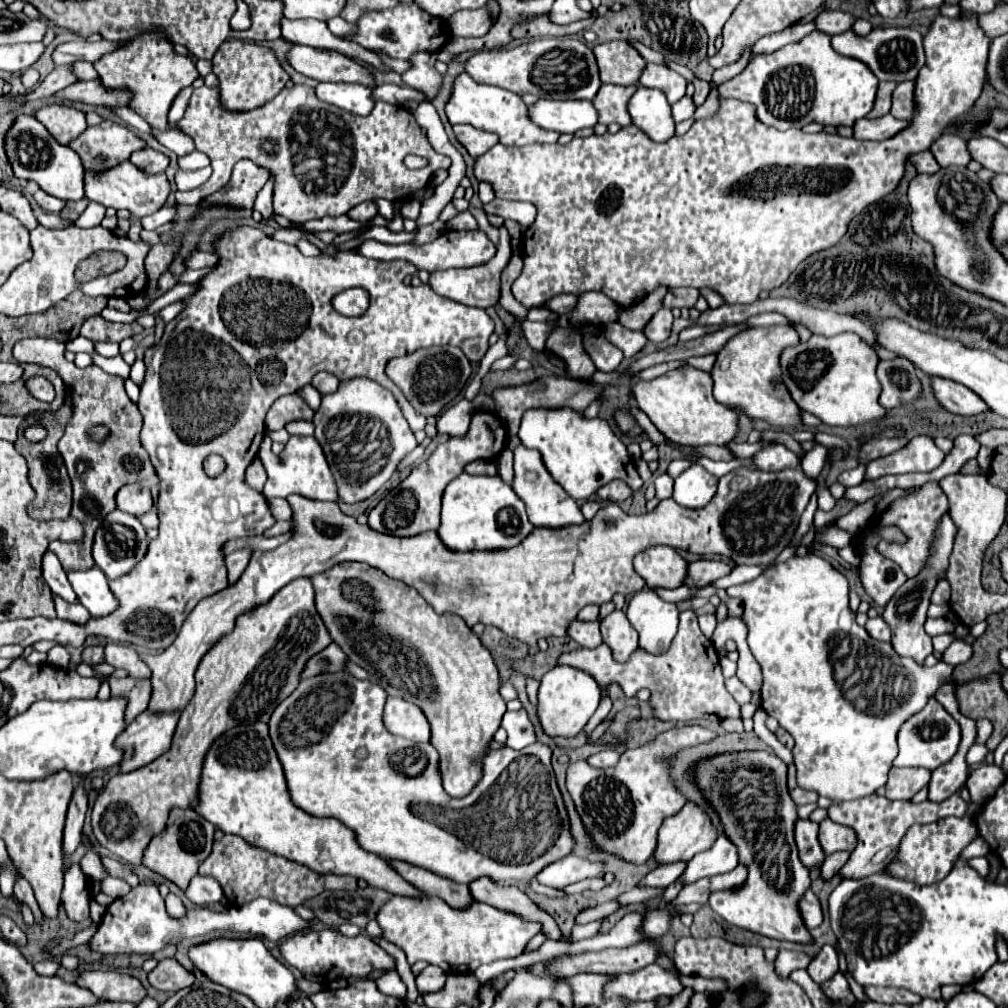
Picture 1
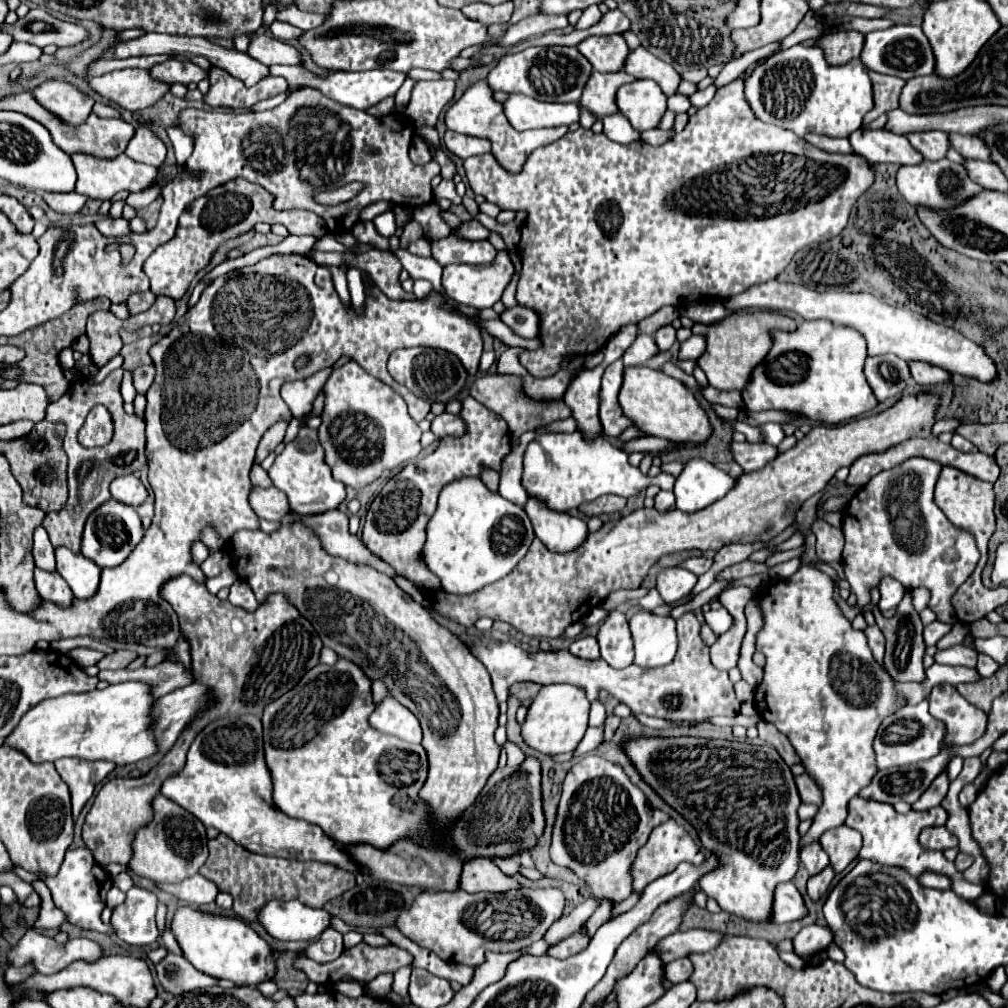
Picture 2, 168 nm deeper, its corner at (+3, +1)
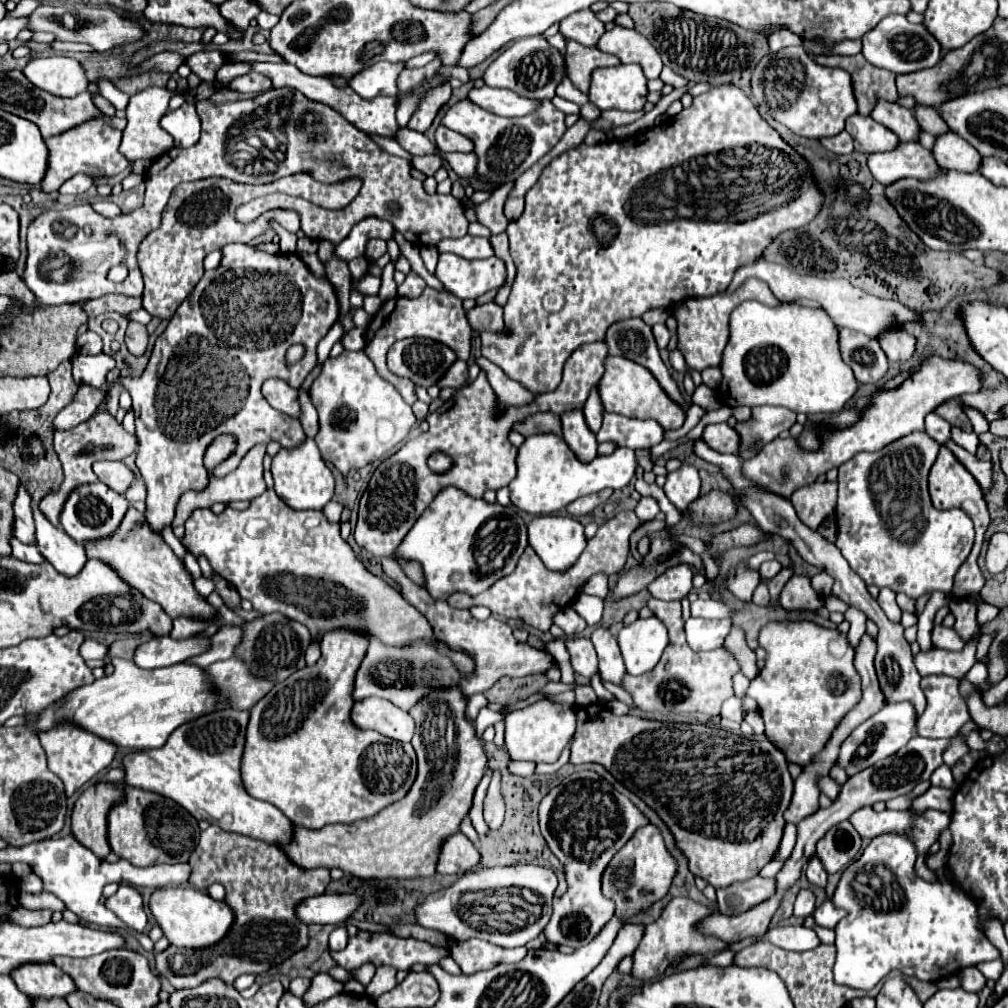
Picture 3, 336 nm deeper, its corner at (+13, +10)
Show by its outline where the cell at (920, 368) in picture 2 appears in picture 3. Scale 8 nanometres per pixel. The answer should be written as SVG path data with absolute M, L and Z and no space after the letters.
M901 327L901 331L885 331L879 343L889 361L907 361L915 353L915 337L907 327Z

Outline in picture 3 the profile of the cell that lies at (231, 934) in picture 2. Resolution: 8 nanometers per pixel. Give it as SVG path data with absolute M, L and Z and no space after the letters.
M163 887L155 889L149 899L149 909L153 917L157 919L159 927L163 929L165 937L171 945L187 947L187 949L199 949L209 947L227 935L231 923L233 923L233 911L225 905L225 901L215 901L207 893L195 889L195 887Z

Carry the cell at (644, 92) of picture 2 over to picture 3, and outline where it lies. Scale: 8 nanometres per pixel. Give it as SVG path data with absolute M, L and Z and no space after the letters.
M617 65L593 71L589 101L601 111L641 111L647 97L647 79L637 65Z

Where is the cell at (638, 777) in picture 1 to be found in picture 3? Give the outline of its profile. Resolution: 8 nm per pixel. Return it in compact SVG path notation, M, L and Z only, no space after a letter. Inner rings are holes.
M577 771L569 777L565 777L561 781L561 785L557 785L549 791L549 795L539 805L539 825L541 825L541 833L543 833L549 849L563 863L569 889L561 897L553 899L553 917L551 917L549 925L545 927L545 939L547 941L557 943L557 945L571 945L571 947L579 949L585 943L593 941L599 935L601 927L605 927L605 923L609 923L609 919L613 917L613 911L615 911L615 903L603 897L601 875L605 871L605 865L611 861L611 857L645 823L647 823L647 819L643 817L643 813L627 797L623 797L619 791L613 791L611 785L593 771ZM579 917L583 917L583 919L579 919ZM585 919L589 921L589 925L575 925L577 921L585 921Z

